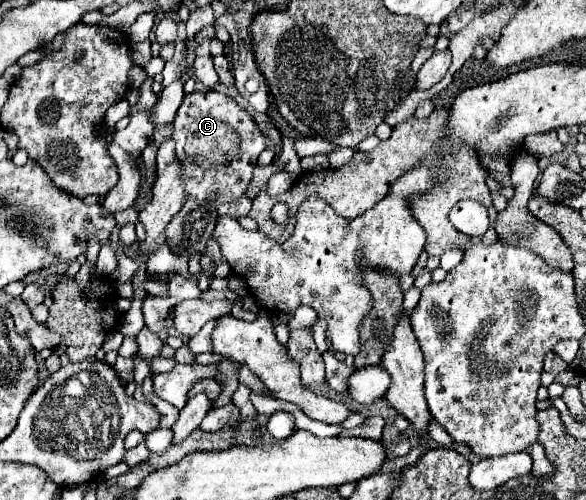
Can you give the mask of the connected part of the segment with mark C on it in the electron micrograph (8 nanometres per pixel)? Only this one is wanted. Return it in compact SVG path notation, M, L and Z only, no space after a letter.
M214 89L184 95L172 127L176 159L184 169L186 193L194 201L210 201L214 207L244 197L258 155L266 149L266 137L254 117L232 97Z

